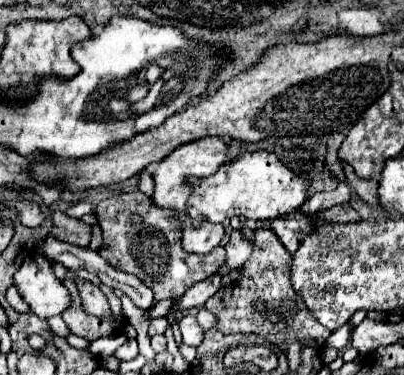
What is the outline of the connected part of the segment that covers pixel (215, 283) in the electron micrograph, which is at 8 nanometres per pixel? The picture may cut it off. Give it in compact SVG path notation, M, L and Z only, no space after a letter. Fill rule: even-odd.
M205 279L205 281L197 283L197 285L193 285L193 287L181 297L179 305L171 309L171 313L167 315L169 321L171 321L171 323L175 321L175 313L177 313L177 311L185 311L185 309L191 309L191 307L205 305L205 301L207 301L209 297L213 297L213 295L219 291L219 287L221 287L221 279Z

